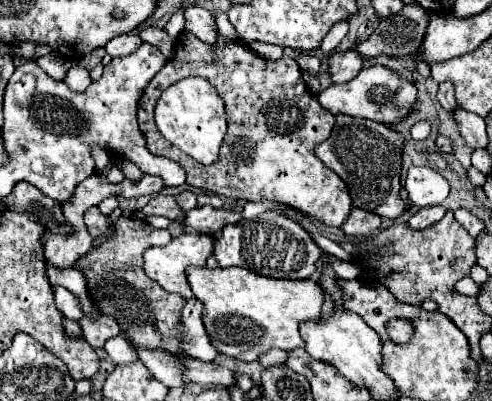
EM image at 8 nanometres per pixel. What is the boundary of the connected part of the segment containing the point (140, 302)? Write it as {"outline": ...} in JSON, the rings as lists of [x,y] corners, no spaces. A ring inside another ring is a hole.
{"outline":[[[119,217],[115,223],[115,235],[107,243],[103,243],[99,249],[93,249],[87,255],[83,255],[75,263],[75,267],[85,271],[89,291],[99,311],[103,315],[115,315],[119,319],[119,325],[123,327],[123,335],[131,335],[131,339],[135,339],[135,343],[139,343],[141,347],[163,347],[165,351],[173,351],[181,355],[183,351],[179,351],[179,343],[175,343],[175,339],[179,339],[179,311],[183,309],[185,301],[179,295],[171,295],[163,291],[155,281],[151,281],[145,275],[141,267],[145,249],[153,245],[167,245],[169,241],[171,241],[171,233],[167,229],[155,229],[147,221],[141,221],[141,219]]]}

